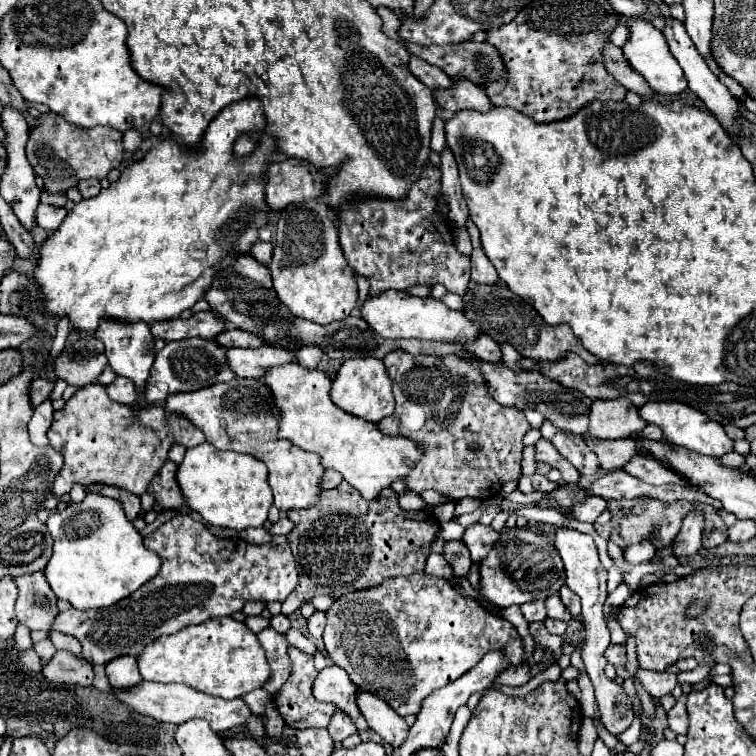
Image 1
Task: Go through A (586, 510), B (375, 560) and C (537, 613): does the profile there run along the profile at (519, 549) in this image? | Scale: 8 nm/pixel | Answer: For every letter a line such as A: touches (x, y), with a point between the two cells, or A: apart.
A: apart
B: apart
C: touches (532, 600)

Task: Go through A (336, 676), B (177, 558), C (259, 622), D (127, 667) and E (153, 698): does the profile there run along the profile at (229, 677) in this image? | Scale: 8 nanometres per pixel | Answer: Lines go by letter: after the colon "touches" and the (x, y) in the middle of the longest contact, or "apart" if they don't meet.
A: apart
B: touches (182, 628)
C: touches (249, 628)
D: touches (138, 670)
E: touches (193, 688)

